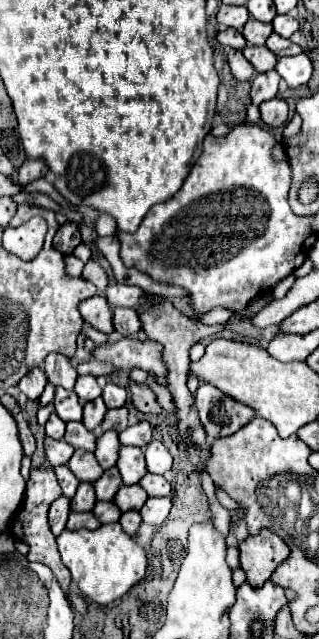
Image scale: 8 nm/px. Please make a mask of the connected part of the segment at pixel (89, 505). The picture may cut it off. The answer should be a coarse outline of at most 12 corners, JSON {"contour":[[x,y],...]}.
{"contour":[[81,483],[71,511],[91,511],[97,503],[93,483]]}

